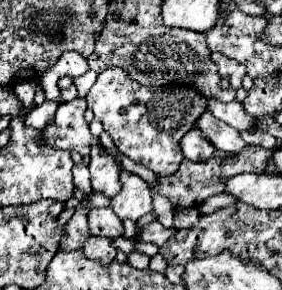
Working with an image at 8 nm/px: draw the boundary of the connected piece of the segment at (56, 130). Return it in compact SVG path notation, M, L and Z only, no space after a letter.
M76 97L70 103L62 103L58 107L54 123L42 131L42 143L50 145L52 149L78 151L82 157L88 157L92 147L102 149L100 139L92 137L84 113L86 113L84 97Z

